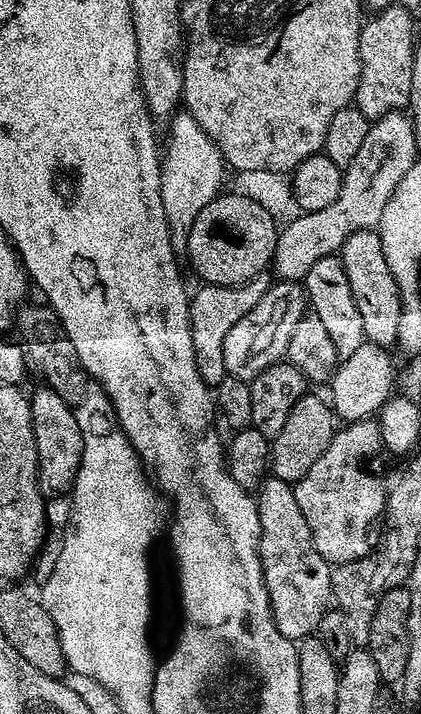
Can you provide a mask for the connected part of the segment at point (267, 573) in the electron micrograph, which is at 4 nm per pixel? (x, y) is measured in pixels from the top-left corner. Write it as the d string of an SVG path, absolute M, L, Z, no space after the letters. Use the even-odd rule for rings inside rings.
M269 475L260 483L255 502L260 523L260 565L264 571L264 585L268 591L268 604L272 608L272 617L278 630L282 630L286 638L299 642L319 629L321 618L329 611L332 600L333 565L327 564L322 554L318 554L310 528L306 526L306 518L302 518L302 510L294 498L291 484L282 478Z

